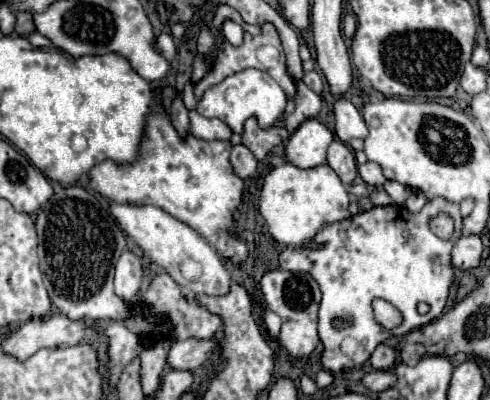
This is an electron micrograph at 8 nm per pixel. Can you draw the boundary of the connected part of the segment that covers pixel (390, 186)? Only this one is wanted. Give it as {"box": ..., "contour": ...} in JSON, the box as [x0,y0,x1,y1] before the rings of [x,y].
{"box":[382,181,408,203],"contour":[[[386,181],[382,187],[384,187],[384,191],[392,197],[394,203],[406,203],[406,199],[408,199],[408,189],[406,189],[404,185],[400,185],[400,183],[396,183],[396,181]]]}

